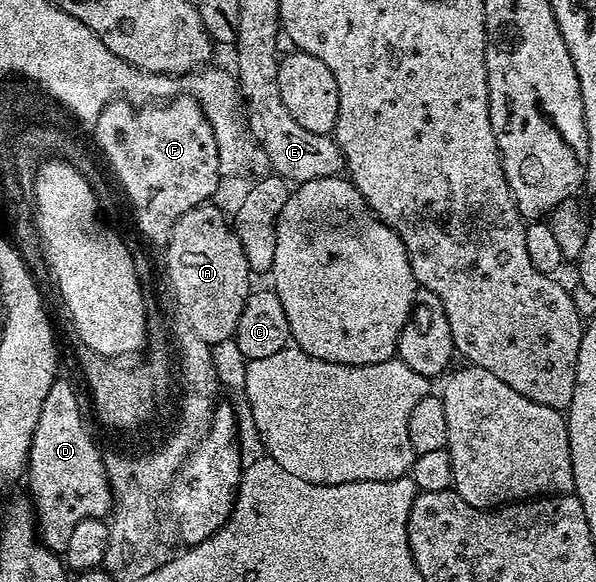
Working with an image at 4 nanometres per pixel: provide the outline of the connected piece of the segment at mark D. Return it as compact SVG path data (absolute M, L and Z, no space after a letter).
M56 378L49 389L49 397L45 397L45 405L41 405L41 417L25 468L41 542L56 553L66 552L73 525L86 519L103 519L113 507L113 492L107 482L100 448L95 448L83 424L79 399L70 381L63 378Z

